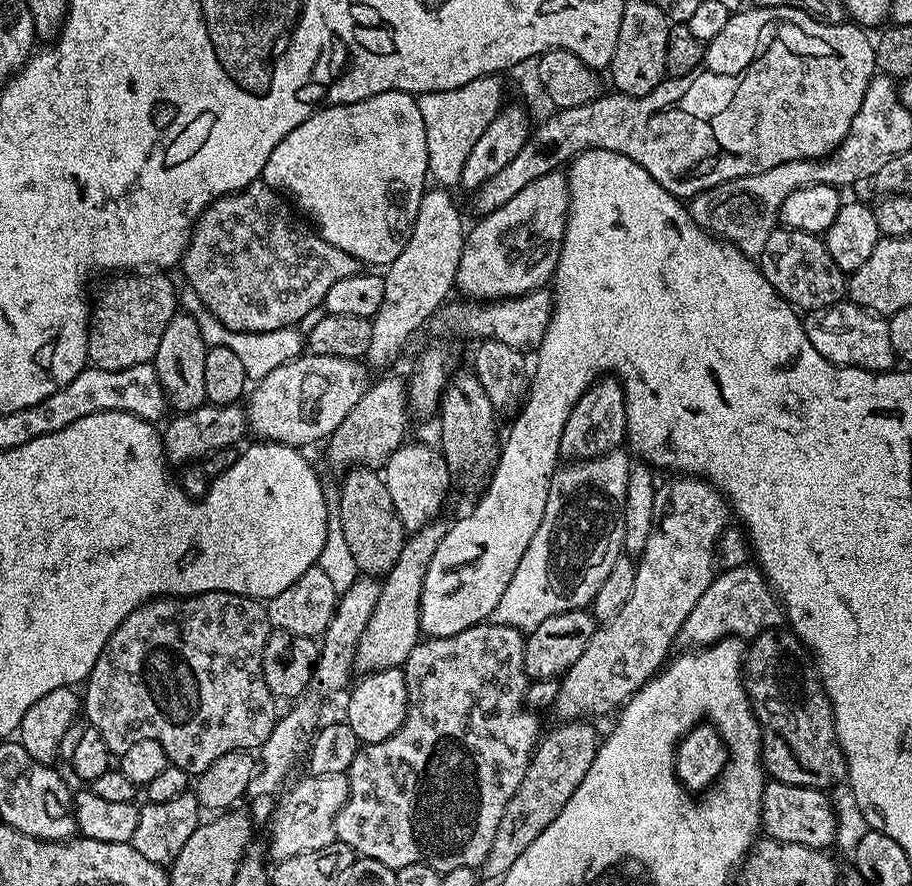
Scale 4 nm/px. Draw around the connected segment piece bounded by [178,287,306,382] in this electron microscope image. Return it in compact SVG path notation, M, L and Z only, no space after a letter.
M185 287L178 296L179 303L182 305L183 311L187 315L194 318L194 322L198 322L198 330L200 337L204 340L208 348L217 348L218 346L226 346L226 350L234 350L234 354L238 354L238 359L242 361L242 367L246 369L249 381L255 382L266 378L266 374L270 374L270 370L278 370L278 366L282 366L286 362L290 362L294 357L301 355L306 348L306 340L303 335L296 333L295 327L279 328L278 330L270 330L269 332L235 332L218 319L214 313L208 309L198 298L198 294L194 289Z

